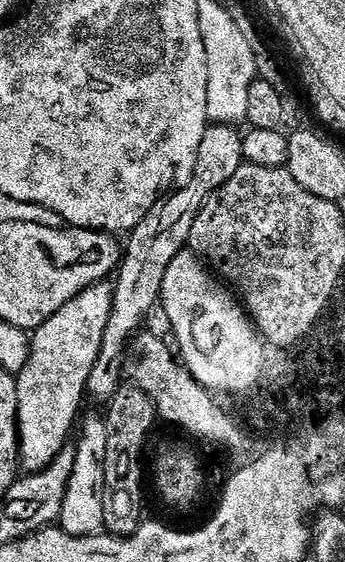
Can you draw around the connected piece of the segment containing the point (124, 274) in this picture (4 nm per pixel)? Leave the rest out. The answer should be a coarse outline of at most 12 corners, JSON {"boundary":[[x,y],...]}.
{"boundary":[[191,180],[127,237],[89,397],[122,387],[128,346],[210,195]]}

